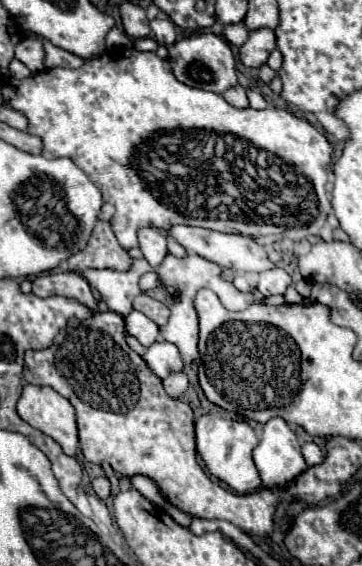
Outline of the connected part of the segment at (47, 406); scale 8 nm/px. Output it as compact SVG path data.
M25 385L17 403L17 413L31 427L53 437L67 455L75 455L79 445L75 409L55 389Z

